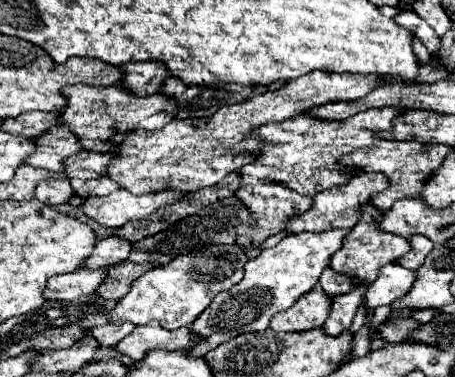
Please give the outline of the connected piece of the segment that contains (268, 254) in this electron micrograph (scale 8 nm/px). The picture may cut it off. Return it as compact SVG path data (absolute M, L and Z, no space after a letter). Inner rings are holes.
M329 229L321 233L287 235L279 245L263 249L257 259L249 259L245 265L245 277L229 291L221 291L215 301L203 311L203 315L199 315L197 321L191 325L193 331L205 335L209 343L201 343L201 347L195 347L189 353L203 357L213 347L241 333L267 329L275 313L287 311L299 297L315 287L321 271L329 265L333 253L341 249L343 239L349 231L351 229Z

